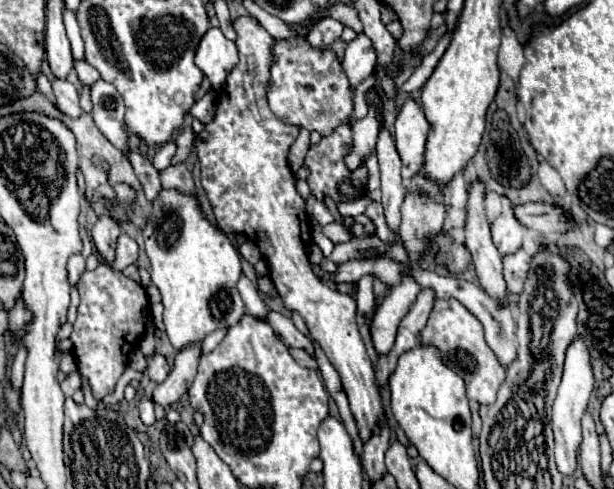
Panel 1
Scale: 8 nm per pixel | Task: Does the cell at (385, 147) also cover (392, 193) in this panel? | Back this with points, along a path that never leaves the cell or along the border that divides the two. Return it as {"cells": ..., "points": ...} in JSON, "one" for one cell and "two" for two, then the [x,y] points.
{"cells":"one","points":[[388,170]]}

